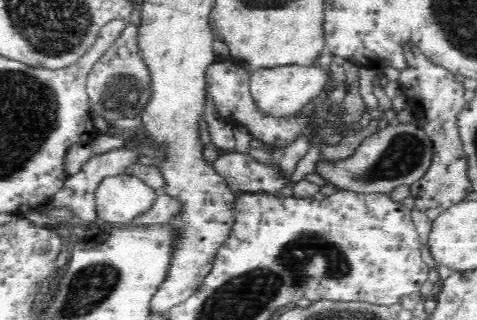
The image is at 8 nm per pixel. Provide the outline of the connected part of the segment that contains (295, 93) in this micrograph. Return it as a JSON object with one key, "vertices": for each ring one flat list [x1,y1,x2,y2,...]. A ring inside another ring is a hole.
{"vertices":[[286,63,272,68,257,67,251,71,250,91,260,109,267,113,274,116,297,113,310,104,312,97,318,97,322,93,329,75,328,70,320,68,316,63]]}

